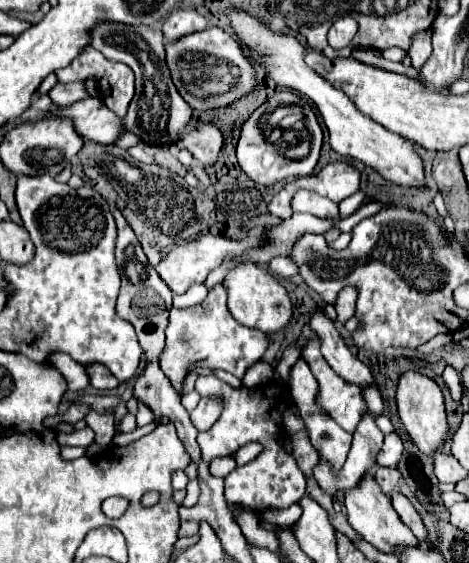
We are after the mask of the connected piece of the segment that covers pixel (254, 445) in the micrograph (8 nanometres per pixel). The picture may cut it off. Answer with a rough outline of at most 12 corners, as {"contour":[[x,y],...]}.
{"contour":[[258,442],[243,446],[234,457],[237,466],[252,461],[262,450]]}

